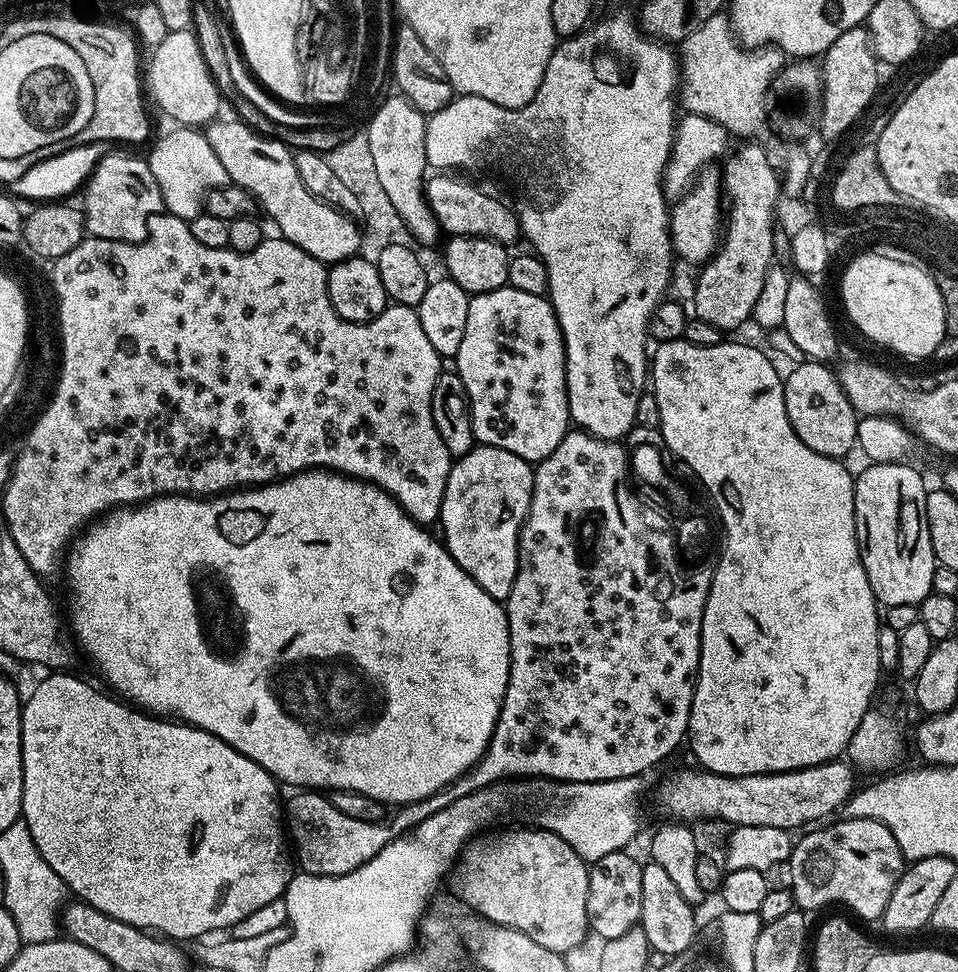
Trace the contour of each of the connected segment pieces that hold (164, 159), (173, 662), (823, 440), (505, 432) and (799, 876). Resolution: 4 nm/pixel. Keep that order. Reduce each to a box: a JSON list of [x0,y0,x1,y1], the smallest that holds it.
[[146,126,229,221],[66,470,512,806],[783,362,858,458],[454,286,570,462],[786,818,906,921]]

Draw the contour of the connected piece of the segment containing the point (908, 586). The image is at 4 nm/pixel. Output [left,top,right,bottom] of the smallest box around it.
[854,463,937,608]

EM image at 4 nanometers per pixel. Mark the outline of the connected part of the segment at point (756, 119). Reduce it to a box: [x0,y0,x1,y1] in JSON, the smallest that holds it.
[678,14,788,144]

